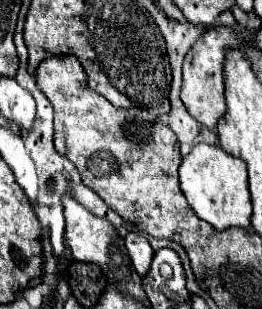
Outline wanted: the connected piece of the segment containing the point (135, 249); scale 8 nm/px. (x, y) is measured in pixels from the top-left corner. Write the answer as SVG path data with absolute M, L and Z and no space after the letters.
M128 233L124 241L126 241L126 249L128 249L132 265L144 277L150 269L150 261L152 261L152 255L154 255L148 239L144 235L138 235L138 233Z

